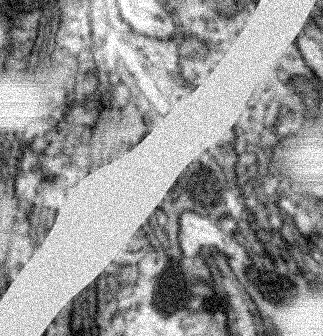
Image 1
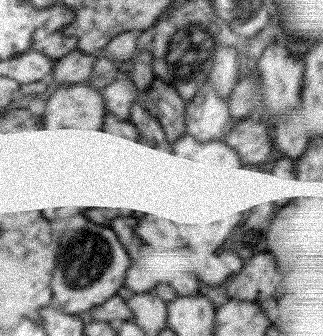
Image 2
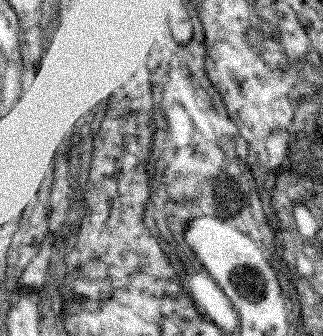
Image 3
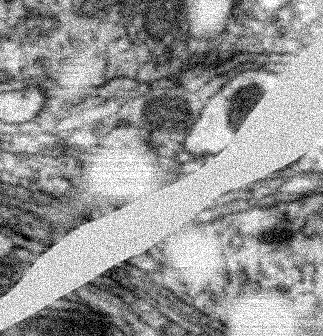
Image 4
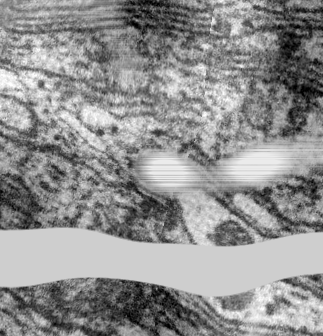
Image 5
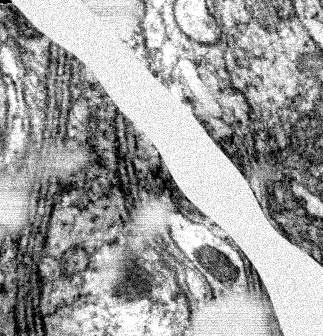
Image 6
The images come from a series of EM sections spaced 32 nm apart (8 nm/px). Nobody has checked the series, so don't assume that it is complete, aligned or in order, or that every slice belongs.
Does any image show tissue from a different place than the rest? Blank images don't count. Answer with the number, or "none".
2

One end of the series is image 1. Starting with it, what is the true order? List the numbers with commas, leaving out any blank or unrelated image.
1, 6, 4, 5, 3

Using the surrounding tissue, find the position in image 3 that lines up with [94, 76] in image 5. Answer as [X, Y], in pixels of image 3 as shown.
[147, 118]

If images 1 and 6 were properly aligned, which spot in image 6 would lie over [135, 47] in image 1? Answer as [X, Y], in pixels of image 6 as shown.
[192, 57]

